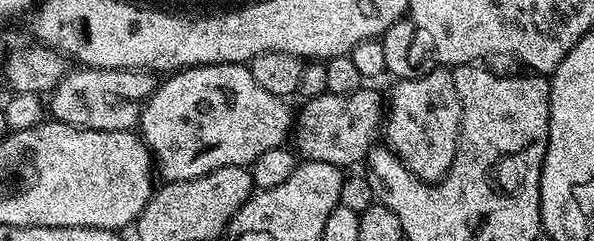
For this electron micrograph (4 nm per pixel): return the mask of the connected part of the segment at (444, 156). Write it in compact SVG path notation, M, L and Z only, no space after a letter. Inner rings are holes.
M436 69L393 82L383 123L384 141L397 159L416 178L434 184L451 168L461 135L461 101L459 92L455 92L455 80L448 69Z

